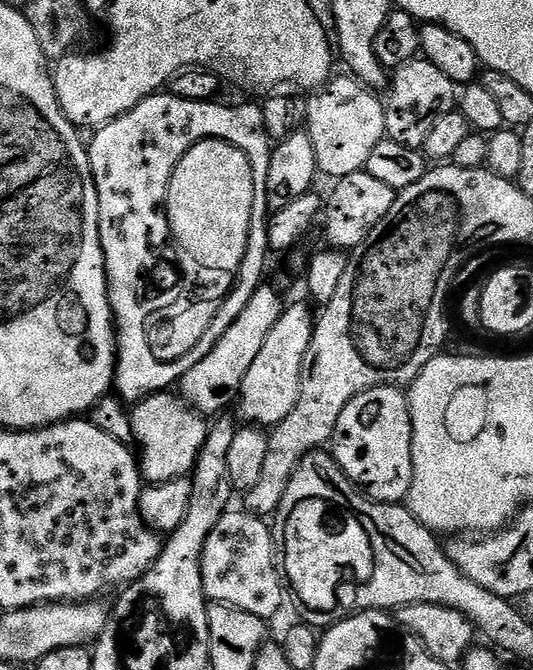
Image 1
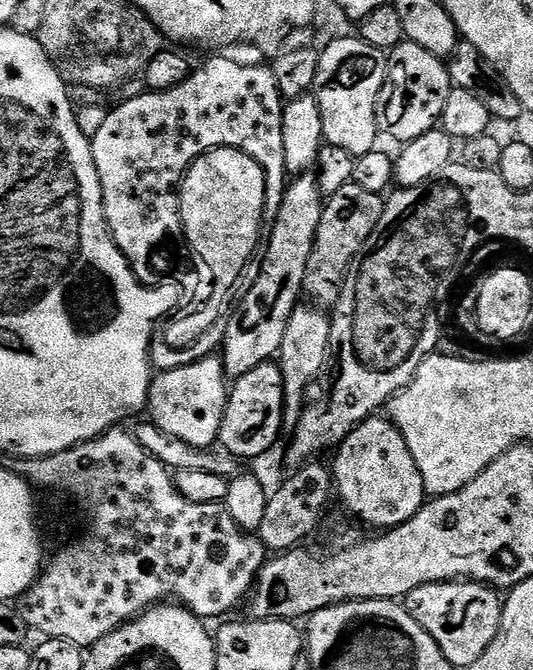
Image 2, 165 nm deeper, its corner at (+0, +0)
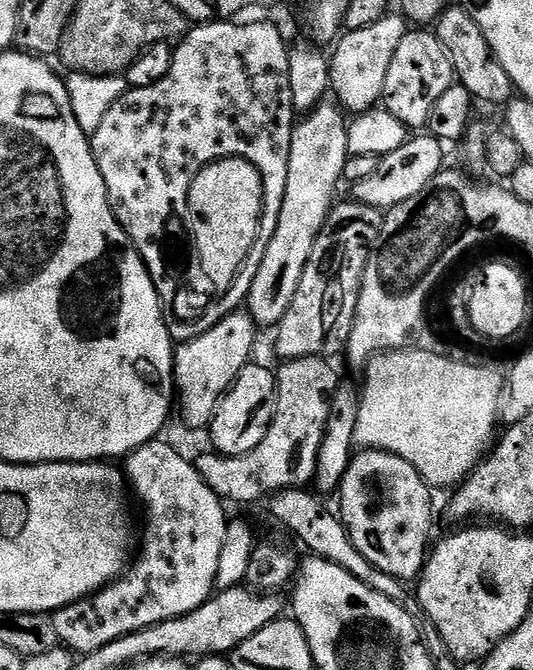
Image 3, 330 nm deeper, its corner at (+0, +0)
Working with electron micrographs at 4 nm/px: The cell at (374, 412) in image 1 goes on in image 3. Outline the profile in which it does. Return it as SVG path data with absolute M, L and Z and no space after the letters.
M360 450L349 459L348 469L340 482L338 515L350 534L354 546L378 570L390 574L401 582L415 581L424 570L426 553L429 551L428 535L432 532L432 496L428 483L420 477L418 470L402 458L389 452Z

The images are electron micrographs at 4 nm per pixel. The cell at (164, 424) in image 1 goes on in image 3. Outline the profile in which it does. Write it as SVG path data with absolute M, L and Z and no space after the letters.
M247 311L232 312L215 321L211 326L205 327L199 334L193 335L193 340L188 340L184 345L177 347L174 352L174 392L178 397L178 416L184 419L188 428L207 429L212 423L220 399L232 387L242 369L253 359L252 347L256 344L258 326L248 315Z

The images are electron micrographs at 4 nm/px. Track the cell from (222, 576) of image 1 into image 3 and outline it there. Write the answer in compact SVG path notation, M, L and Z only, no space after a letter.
M157 438L148 444L142 445L141 448L130 453L122 464L122 471L126 477L126 484L131 495L133 492L140 499L141 506L144 507L144 545L140 548L140 557L137 560L135 557L134 563L127 569L125 575L121 576L119 580L113 580L107 588L101 588L95 596L89 596L87 600L79 600L77 604L67 604L65 608L59 608L58 611L51 613L50 619L54 626L54 634L58 634L60 644L73 653L83 654L94 650L102 650L102 646L110 646L110 642L114 642L126 634L134 634L138 630L149 628L158 622L166 622L190 614L194 610L198 610L198 606L205 604L217 591L218 561L222 559L222 546L226 542L226 530L230 523L230 516L224 513L224 508L226 509L225 501L221 500L206 486L206 482L198 474L196 465L191 459L184 460L183 454L178 449L171 448L170 445L163 444L162 441L163 439Z

